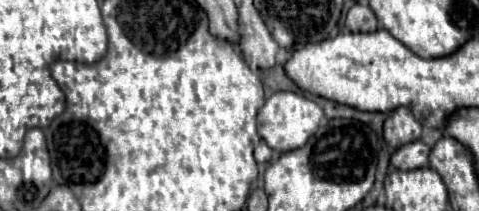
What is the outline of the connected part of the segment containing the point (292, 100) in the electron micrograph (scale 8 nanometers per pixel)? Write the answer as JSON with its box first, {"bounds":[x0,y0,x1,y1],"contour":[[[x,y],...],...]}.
{"bounds":[257,92,323,154],"contour":[[[275,92],[273,96],[267,98],[267,102],[261,106],[257,114],[257,130],[271,150],[283,154],[289,150],[303,148],[319,128],[321,118],[323,118],[323,110],[317,102],[295,92]]]}

